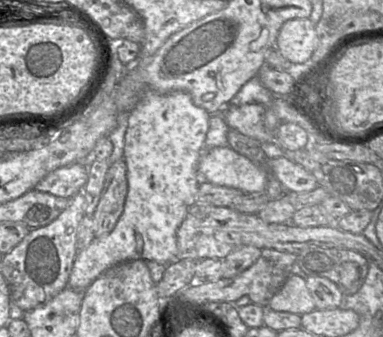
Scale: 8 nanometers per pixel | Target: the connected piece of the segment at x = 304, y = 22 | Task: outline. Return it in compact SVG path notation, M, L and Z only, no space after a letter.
M309 18L286 21L279 30L276 46L282 55L295 64L307 63L318 45L316 24Z

